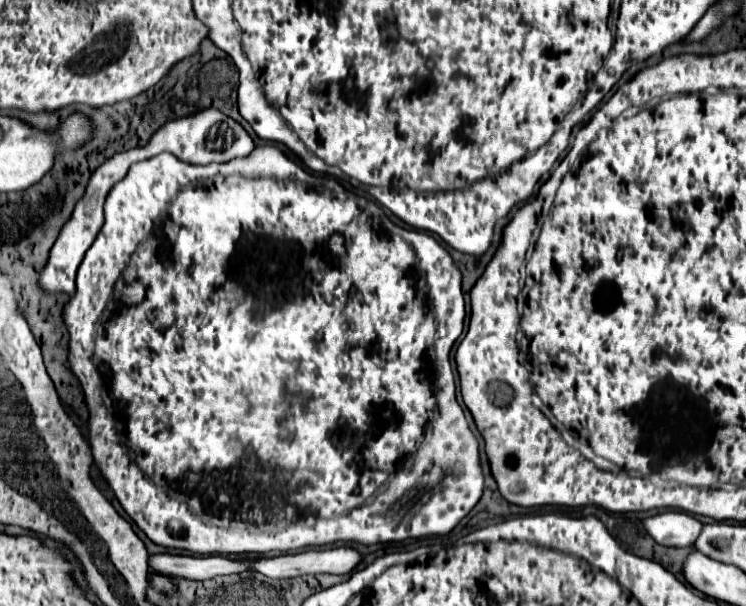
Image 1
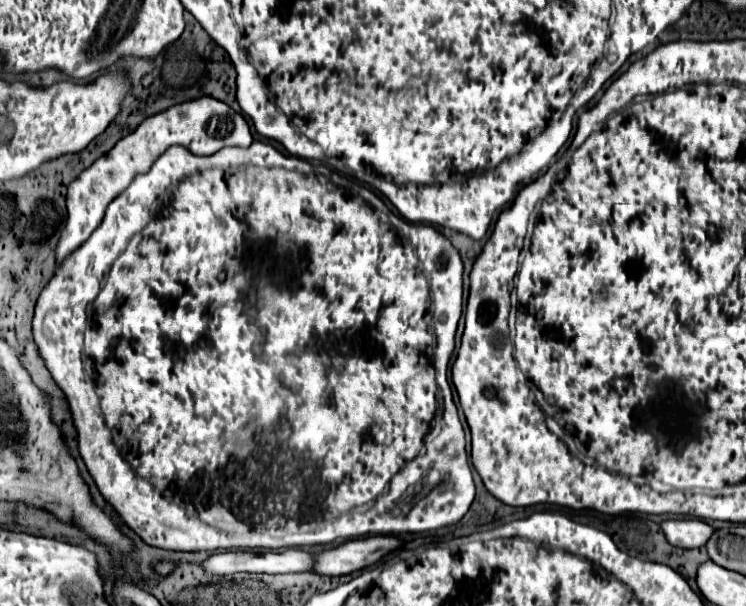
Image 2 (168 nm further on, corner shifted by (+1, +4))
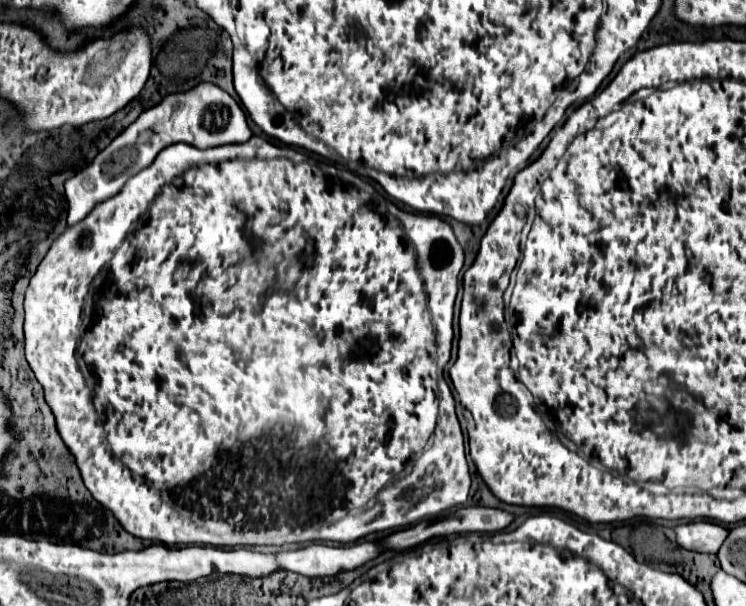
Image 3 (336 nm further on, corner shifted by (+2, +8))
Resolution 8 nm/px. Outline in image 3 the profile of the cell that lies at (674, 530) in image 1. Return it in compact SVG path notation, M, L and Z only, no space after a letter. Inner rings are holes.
M709 520L677 524L673 530L677 534L677 544L681 548L693 550L693 552L711 552L711 554L719 550L719 546L723 544L723 538L727 538L729 534L727 528Z

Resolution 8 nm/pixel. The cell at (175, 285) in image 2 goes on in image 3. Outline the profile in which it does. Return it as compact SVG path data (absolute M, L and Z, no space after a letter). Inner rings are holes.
M253 136L253 138L251 138L251 140L247 140L247 142L243 142L243 144L227 144L227 146L217 146L217 148L211 148L211 150L199 150L199 148L193 148L193 146L189 146L189 144L173 144L173 146L169 146L169 148L165 148L165 150L161 150L161 152L159 152L159 156L157 156L157 158L155 158L155 160L153 160L153 164L151 164L151 166L147 166L147 168L145 168L145 170L141 170L141 172L139 172L139 174L135 174L135 176L133 176L133 178L129 178L129 180L127 180L127 184L125 184L125 186L123 186L123 190L121 190L121 192L119 192L119 194L115 194L115 196L113 196L113 198L109 198L109 200L105 200L105 202L101 202L101 204L97 204L97 208L93 208L93 212L91 212L91 214L89 214L89 216L87 216L87 218L85 218L85 220L83 220L83 222L79 222L79 224L75 224L75 226L69 226L69 228L67 228L67 230L65 230L65 232L63 232L63 234L61 234L61 236L59 236L59 238L57 238L57 240L55 240L55 242L53 242L53 246L51 246L51 250L49 250L49 252L47 252L47 256L45 256L45 258L43 258L43 262L41 262L41 264L39 264L39 268L37 268L37 272L35 272L35 276L33 276L33 278L31 278L31 282L29 282L29 288L27 288L27 294L25 294L25 334L27 334L27 340L25 340L25 342L27 342L27 344L25 344L25 348L27 348L27 362L29 362L29 366L31 366L31 368L33 368L33 372L35 372L35 376L37 376L37 380L39 380L39 384L41 384L41 386L43 386L43 390L45 390L45 398L47 398L47 404L49 404L49 406L51 406L51 410L53 410L53 414L55 414L55 420L57 420L57 430L59 430L59 434L61 434L61 438L63 438L63 442L65 442L65 444L67 444L67 448L69 448L69 450L71 450L71 452L73 452L73 456L75 456L75 460L77 460L77 466L79 466L79 470L81 470L81 476L83 476L83 482L85 482L85 486L87 486L87 490L89 490L89 492L91 492L91 494L93 494L93 498L95 498L95 500L97 500L97 502L101 502L101 504L103 504L103 506L105 506L105 508L109 508L109 510L111 510L111 512L113 512L113 516L115 516L115 518L117 518L117 520L119 520L119 524L121 524L121 526L123 526L123 528L125 528L125 530L127 530L127 532L129 532L129 534L133 534L133 536L137 536L137 538L143 538L143 540L153 540L153 542L163 542L163 544L167 544L167 546L177 546L177 544L183 544L183 546L191 546L191 544L197 544L197 546L255 546L255 544L275 544L275 546L281 546L281 544L291 544L291 542L327 542L327 540L329 540L329 542L339 542L339 544L351 544L351 542L357 542L357 540L359 540L359 538L363 538L363 536L367 536L367 534L369 534L369 532L381 532L381 530L391 530L391 528L401 528L401 526L409 526L409 524L417 524L417 522L421 522L421 520L425 520L425 518L433 518L433 516L437 516L437 514L441 514L441 512L443 512L443 510L449 510L449 508L455 508L455 506L461 506L461 504L465 504L465 500L467 500L467 499L468 499L468 496L469 496L469 491L470 491L470 488L471 488L471 474L470 474L470 472L469 472L469 466L468 466L468 463L467 463L467 458L465 458L465 450L463 450L463 434L461 434L461 426L459 426L459 420L457 420L457 416L455 416L455 401L454 401L454 398L453 398L453 395L452 395L452 392L451 392L451 390L450 390L450 388L449 388L449 386L447 386L447 384L445 384L445 385L446 385L446 386L444 386L444 385L443 385L443 384L444 384L444 382L445 382L445 379L444 379L444 376L443 376L443 370L444 370L444 367L445 367L445 366L446 366L446 364L447 364L447 363L448 363L448 361L449 361L449 360L450 360L450 356L451 356L451 342L453 342L453 304L455 304L455 296L457 296L457 290L459 290L459 272L461 272L461 269L462 269L462 268L463 268L463 248L462 248L462 247L461 247L461 246L459 246L459 242L457 242L457 238L455 238L455 234L453 234L453 230L451 230L451 226L449 226L449 224L447 224L447 222L445 222L445 220L441 220L441 218L439 218L439 216L427 216L427 214L415 214L415 212L405 212L405 210L399 210L399 208L397 208L397 206L395 206L395 216L397 216L397 218L399 218L399 220L401 220L401 226L399 226L399 220L397 220L397 218L395 218L395 216L393 216L393 214L389 214L389 210L387 210L387 206L385 206L385 202L387 202L387 200L385 200L385 198L381 198L381 204L379 204L379 194L377 194L377 192L375 192L375 188L373 188L373 186L371 186L371 184L369 184L369 182L367 182L367 180L361 180L361 178L359 178L359 176L357 176L357 174L353 174L353 172L349 172L349 170L339 170L339 168L335 168L335 166L333 166L333 164L327 164L327 162L323 162L323 160L313 160L313 158L311 158L311 160L309 160L309 158L305 158L305 160L303 160L303 156L299 156L299 154L297 154L297 152L293 152L293 150L291 150L291 148L279 148L279 146L275 146L275 144L271 144L271 142L269 142L269 140L267 140L267 139L266 139L266 138L261 138L261 136ZM225 150L227 150L227 152L225 152ZM279 150L281 150L281 155L280 155L280 154L279 154ZM219 152L223 152L223 154L219 154ZM261 153L262 153L262 155L264 155L264 156L272 156L272 157L275 157L275 158L255 158L255 157L256 157L256 156L257 156L257 155L260 155L260 154L261 154ZM287 158L291 158L291 160L293 160L293 162L291 162L291 160L287 160ZM230 159L231 159L231 160L230 160ZM243 159L251 159L251 160L243 160ZM225 160L227 160L227 162L223 162L223 161L225 161ZM203 162L209 162L209 164L203 164ZM201 164L203 164L203 166L201 166ZM187 166L193 166L193 168L189 168L189 170L187 170ZM183 172L187 172L187 174L183 174ZM179 174L181 174L181 176L179 176ZM175 176L179 176L179 178L175 178ZM173 178L175 178L175 182L171 182L171 180L173 180ZM163 184L167 184L167 186L163 186ZM161 186L163 186L163 190L161 190ZM157 192L159 192L159 198L155 198L155 196L157 196ZM153 198L155 198L155 200L153 200ZM151 200L153 200L153 202L151 202ZM149 204L151 204L151 206L149 206ZM147 206L149 206L149 208L147 208ZM145 212L147 212L147 214L145 214ZM141 214L143 214L143 218L139 218L139 216L141 216ZM135 218L137 218L137 220L135 220ZM403 230L405 230L405 234L407 234L407 236L409 236L409 240L411 240L411 242L413 242L413 246L415 246L415 250L411 250L411 242L407 242L407 238L403 238ZM253 232L263 232L263 234L261 234L261 238L259 238L259 246L263 246L263 242L271 242L271 246L263 246L263 248L257 248L257 250L255 250L255 246L251 246L251 242L247 242L247 240L249 240L249 236L251 236L251 234L253 234ZM128 237L129 237L129 238L128 238ZM319 238L321 238L321 242L325 242L325 246L327 246L327 244L329 244L329 246L333 246L333 258L299 258L299 250L307 250L307 246L315 246L315 242L319 242ZM125 239L127 239L127 240L125 240ZM124 241L125 241L125 242L124 242ZM121 242L123 242L123 244L121 244ZM275 242L295 242L295 246L275 246ZM117 248L119 248L119 250L117 250ZM415 252L417 252L417 264L419 264L419 270L415 270ZM111 254L113 254L113 256L111 256ZM225 268L229 268L229 270L231 270L231 272L225 272ZM419 272L421 272L421 278L419 278ZM93 278L95 278L95 282L93 282ZM91 282L93 282L93 284L91 284ZM423 282L425 282L425 290L423 290ZM425 293L426 293L426 294L425 294ZM427 298L428 298L428 306L427 306ZM97 302L99 302L99 306L103 306L103 310L99 310L99 314L97 314L97 310L96 310L96 304L95 304L95 303L97 303ZM347 304L349 304L349 306L347 306ZM81 314L91 314L91 315L90 315L90 323L89 323L89 324L85 324L85 323L84 323L84 322L83 322L83 319L82 319L82 317L81 317ZM431 314L433 314L433 322L431 322ZM433 326L434 326L434 329L435 329L435 330L433 330ZM82 331L83 331L83 334L85 334L85 338L83 338L83 346L81 346L81 352L83 352L83 354L85 354L85 355L83 355L83 354L81 354L81 353L79 353L79 355L82 355L82 356L83 356L83 358L84 358L84 361L85 361L85 363L86 363L86 364L81 364L81 367L80 367L80 370L79 370L79 364L77 364L77 346L78 346L78 343L79 343L79 340L80 340L80 337L81 337L81 332L82 332ZM435 334L436 334L436 346L437 346L437 356L438 356L438 357L437 357L437 364L438 364L438 367L439 367L439 368L441 368L441 369L440 369L440 373L439 373L439 379L438 379L438 394L435 394L435 378L437 378L437 366L435 366ZM81 371L82 371L82 373L83 373L83 374L81 374ZM91 374L92 374L92 375L91 375ZM83 376L84 376L84 378L83 378ZM85 380L86 380L86 384L85 384ZM87 386L88 386L88 387L89 387L89 388L87 388ZM89 389L91 389L91 390L92 390L92 392L91 392L91 390L89 390ZM91 398L93 398L93 400L91 400ZM437 402L439 402L439 416L437 416L437 428L435 428L435 404L437 404ZM93 404L94 404L94 407L95 407L95 408L93 408ZM97 410L99 410L99 414L97 414ZM99 416L101 416L101 420L99 420ZM431 430L435 430L435 432L433 432L433 446L431 446L431 448L429 448L429 449L428 449L428 450L426 450L426 451L424 451L424 452L427 452L427 462L429 462L429 466L431 466L431 476L425 476L425 478L427 478L427 486L429 486L429 487L430 487L430 486L431 486L431 484L433 484L433 486L431 486L431 487L435 487L435 488L433 488L433 492L431 492L431 494L429 494L429 496L427 496L427 498L425 498L425 506L415 506L415 508L401 508L401 510L405 510L405 520L389 520L389 518L385 518L385 508L371 508L371 510L363 510L363 512L357 512L357 516L353 516L353 514L351 514L351 516L348 516L348 512L349 512L349 510L353 510L353 508L363 508L363 506L365 506L365 504L367 504L367 502L369 502L369 500L371 500L371 498L373 498L373 496L377 496L377 492L379 492L379 490L381 490L381 488L383 488L383 486L387 486L387 484L389 484L389 482L391 482L391 480L393 480L393 478L395 478L395 476L399 476L399 472L401 472L401 470L403 470L403 466L405 466L405 462L407 462L407 460L409 460L409 458L411 458L411 456L413 456L413 454L415 454L415 452L423 452L423 448L425 448L425 444L427 444L427 440L429 440L429 436L431 436ZM313 442L317 442L317 444L313 444ZM303 462L305 462L305 464L311 464L311 466L307 466L307 468L303 468L303 466L301 466L301 464L303 464ZM295 464L299 464L299 466L301 466L301 468L297 468L297 470L295 470L295 472L291 472L291 466L295 466ZM307 470L311 470L311 474L307 474ZM305 478L311 478L311 482L307 482L307 480L305 480ZM313 480L315 480L315 482L313 482ZM187 482L191 482L191 484L187 484ZM429 483L430 483L430 484L429 484ZM175 508L177 508L177 510L175 510ZM407 512L409 512L409 522L407 522ZM183 514L193 514L193 516L183 516ZM197 514L199 514L199 518L201 518L201 520L205 520L205 522L207 522L207 524L203 524L203 522L201 522L201 520L199 520L199 518L197 518ZM325 522L327 522L327 524L325 524ZM331 522L333 522L333 524L331 524ZM319 524L321 524L321 526L319 526Z

